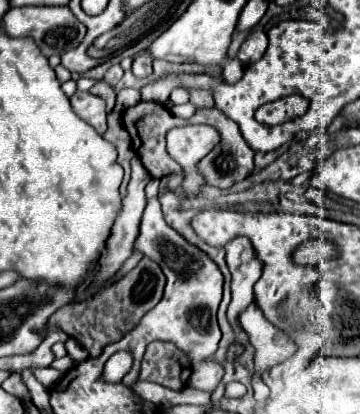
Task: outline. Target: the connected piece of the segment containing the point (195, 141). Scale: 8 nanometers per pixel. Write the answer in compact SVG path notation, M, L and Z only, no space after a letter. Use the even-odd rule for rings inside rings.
M186 126L168 132L166 150L186 172L184 188L188 196L196 194L198 186L204 186L202 176L196 172L196 164L216 146L216 142L220 142L220 136L210 126Z

